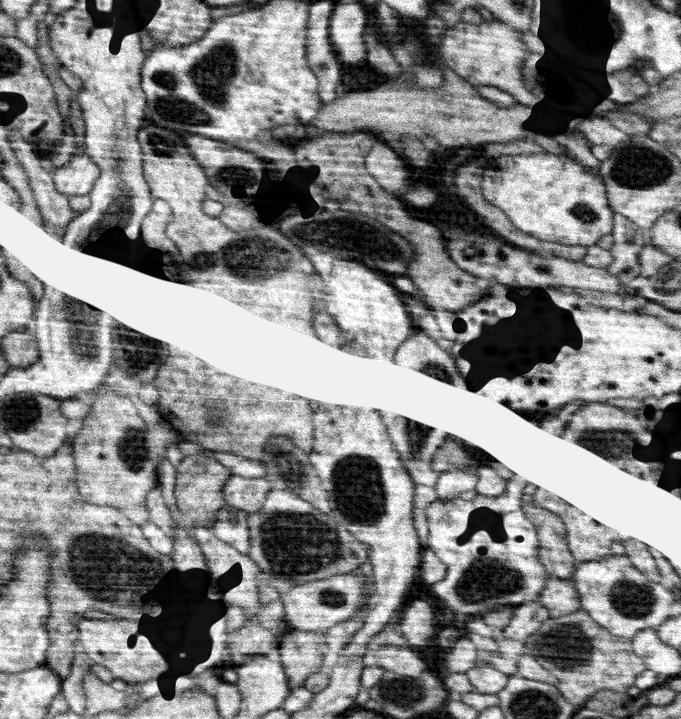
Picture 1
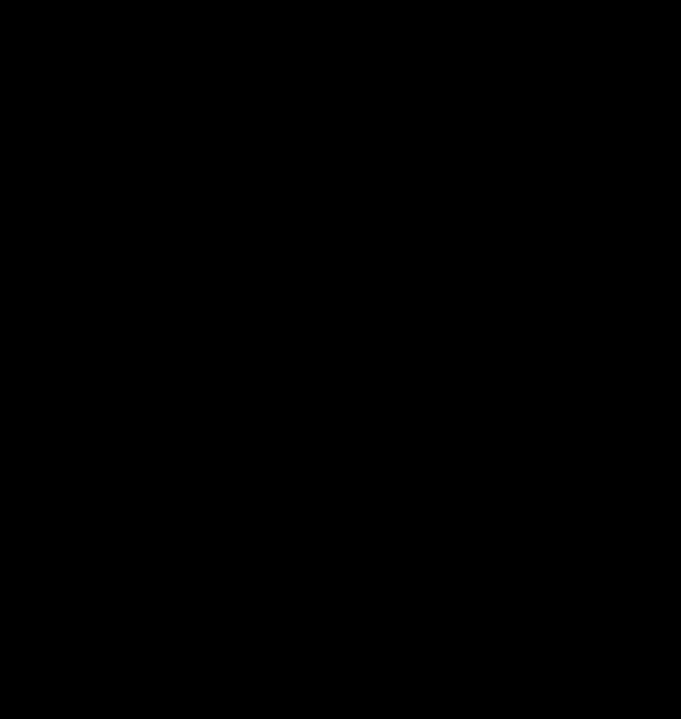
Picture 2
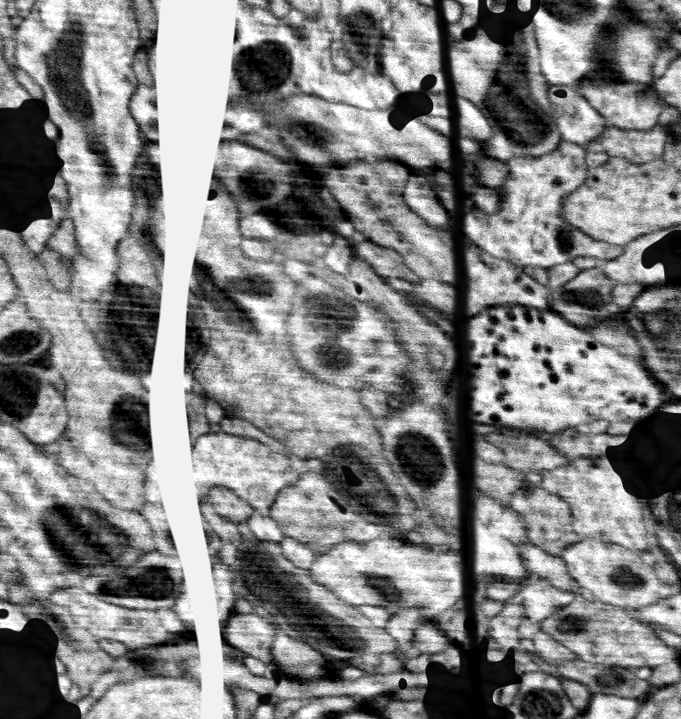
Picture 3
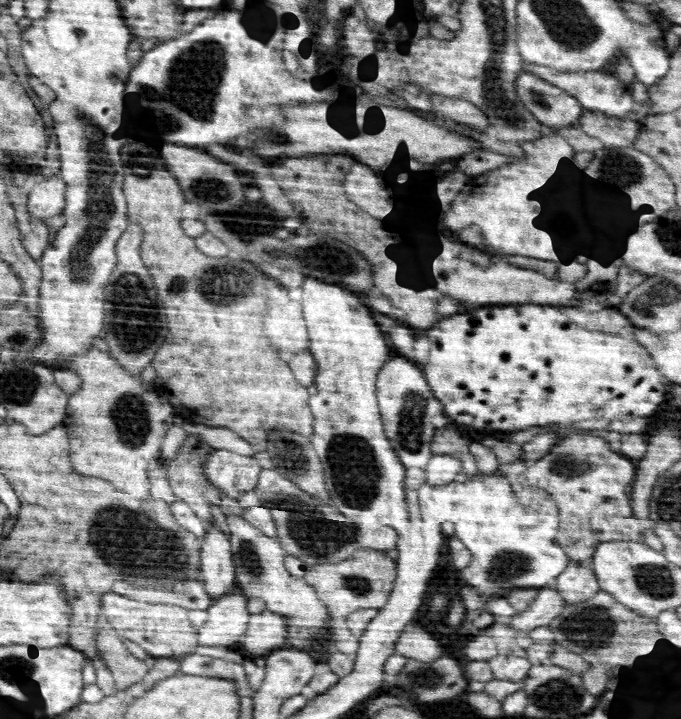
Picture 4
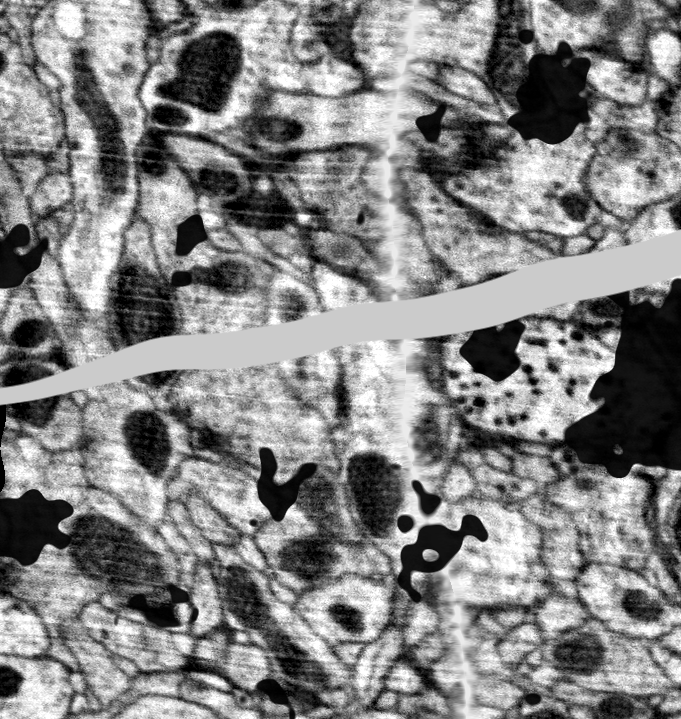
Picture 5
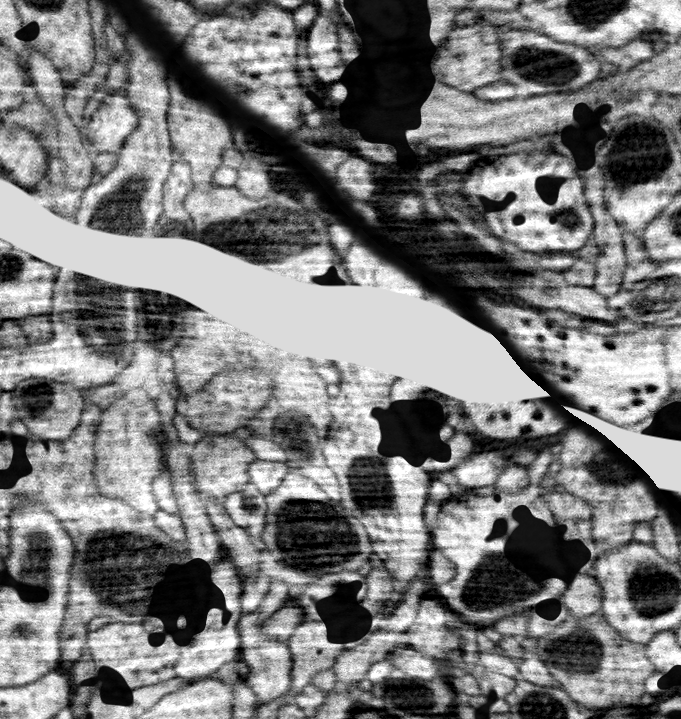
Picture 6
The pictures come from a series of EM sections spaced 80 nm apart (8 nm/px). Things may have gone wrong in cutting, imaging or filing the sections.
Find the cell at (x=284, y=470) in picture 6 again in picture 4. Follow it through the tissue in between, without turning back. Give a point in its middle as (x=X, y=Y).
(x=233, y=474)

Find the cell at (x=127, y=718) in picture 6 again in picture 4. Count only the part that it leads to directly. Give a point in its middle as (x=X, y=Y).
(x=127, y=670)

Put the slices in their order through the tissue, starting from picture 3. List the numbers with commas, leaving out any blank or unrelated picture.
3, 5, 4, 1, 6

